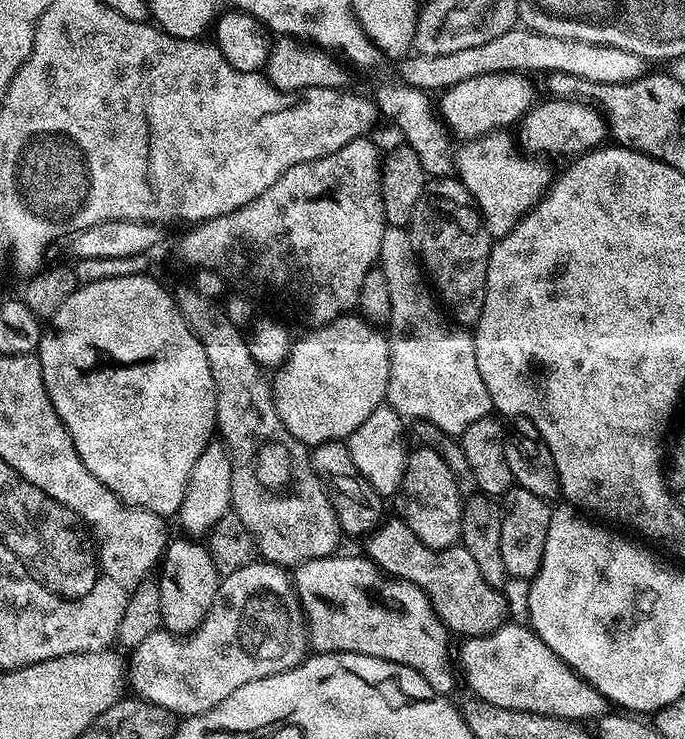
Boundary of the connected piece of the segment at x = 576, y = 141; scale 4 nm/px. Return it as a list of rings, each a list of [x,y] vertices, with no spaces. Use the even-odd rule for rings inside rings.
[[[554,100],[533,103],[532,109],[519,121],[520,138],[518,144],[525,153],[542,156],[568,156],[575,158],[601,147],[609,135],[608,125],[604,123],[599,109],[590,104],[581,104],[577,100]],[[605,136],[605,140],[604,140]],[[528,151],[528,152],[527,152]],[[537,152],[537,153],[534,153]]]

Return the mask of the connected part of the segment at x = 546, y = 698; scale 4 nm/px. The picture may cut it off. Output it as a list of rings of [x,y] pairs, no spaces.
[[[506,622],[490,634],[467,637],[461,644],[464,645],[460,648],[458,672],[461,677],[464,675],[468,679],[468,684],[472,687],[471,695],[477,700],[485,700],[494,706],[510,710],[556,716],[559,720],[573,722],[592,722],[609,711],[610,705],[604,695],[581,679],[570,666],[566,666],[566,662],[562,662],[562,658],[558,658],[558,654],[554,654],[554,650],[550,650],[550,646],[546,646],[546,642],[542,642],[542,638],[538,638],[531,627]]]

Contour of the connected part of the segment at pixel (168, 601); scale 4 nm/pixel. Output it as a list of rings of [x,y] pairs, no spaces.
[[[173,539],[164,549],[162,563],[159,565],[158,583],[162,594],[163,627],[177,634],[193,632],[206,618],[214,602],[214,594],[222,579],[210,558],[207,547],[199,539]]]

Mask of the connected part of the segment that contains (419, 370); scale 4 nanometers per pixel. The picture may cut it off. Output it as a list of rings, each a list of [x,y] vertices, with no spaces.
[[[385,227],[378,266],[383,269],[389,283],[389,325],[413,324],[416,328],[441,328],[444,331],[424,332],[421,336],[388,336],[391,372],[387,403],[409,421],[425,420],[438,431],[449,432],[452,438],[459,437],[470,422],[478,422],[478,418],[493,411],[490,390],[486,390],[486,382],[482,382],[482,374],[478,374],[473,333],[458,330],[442,311],[426,273],[416,259],[407,228]]]

